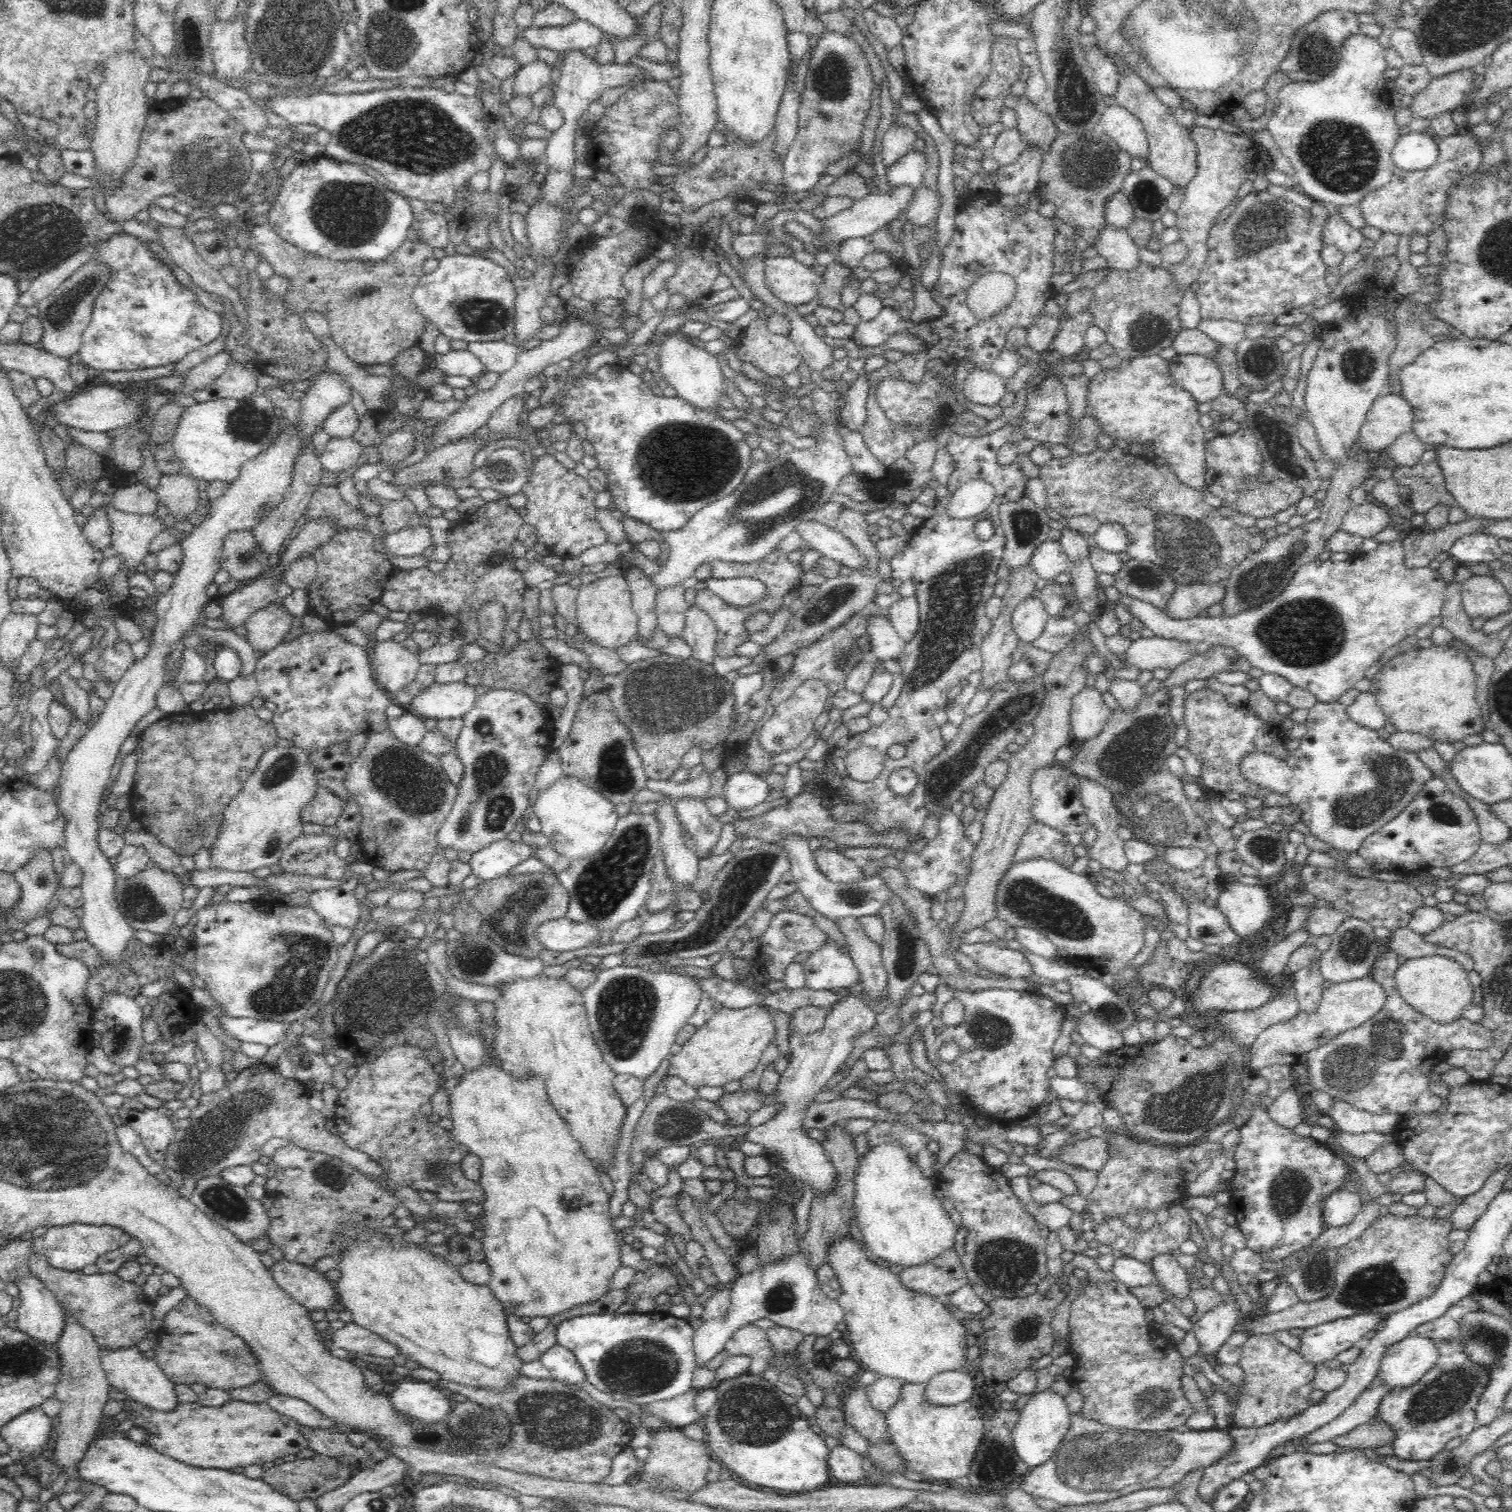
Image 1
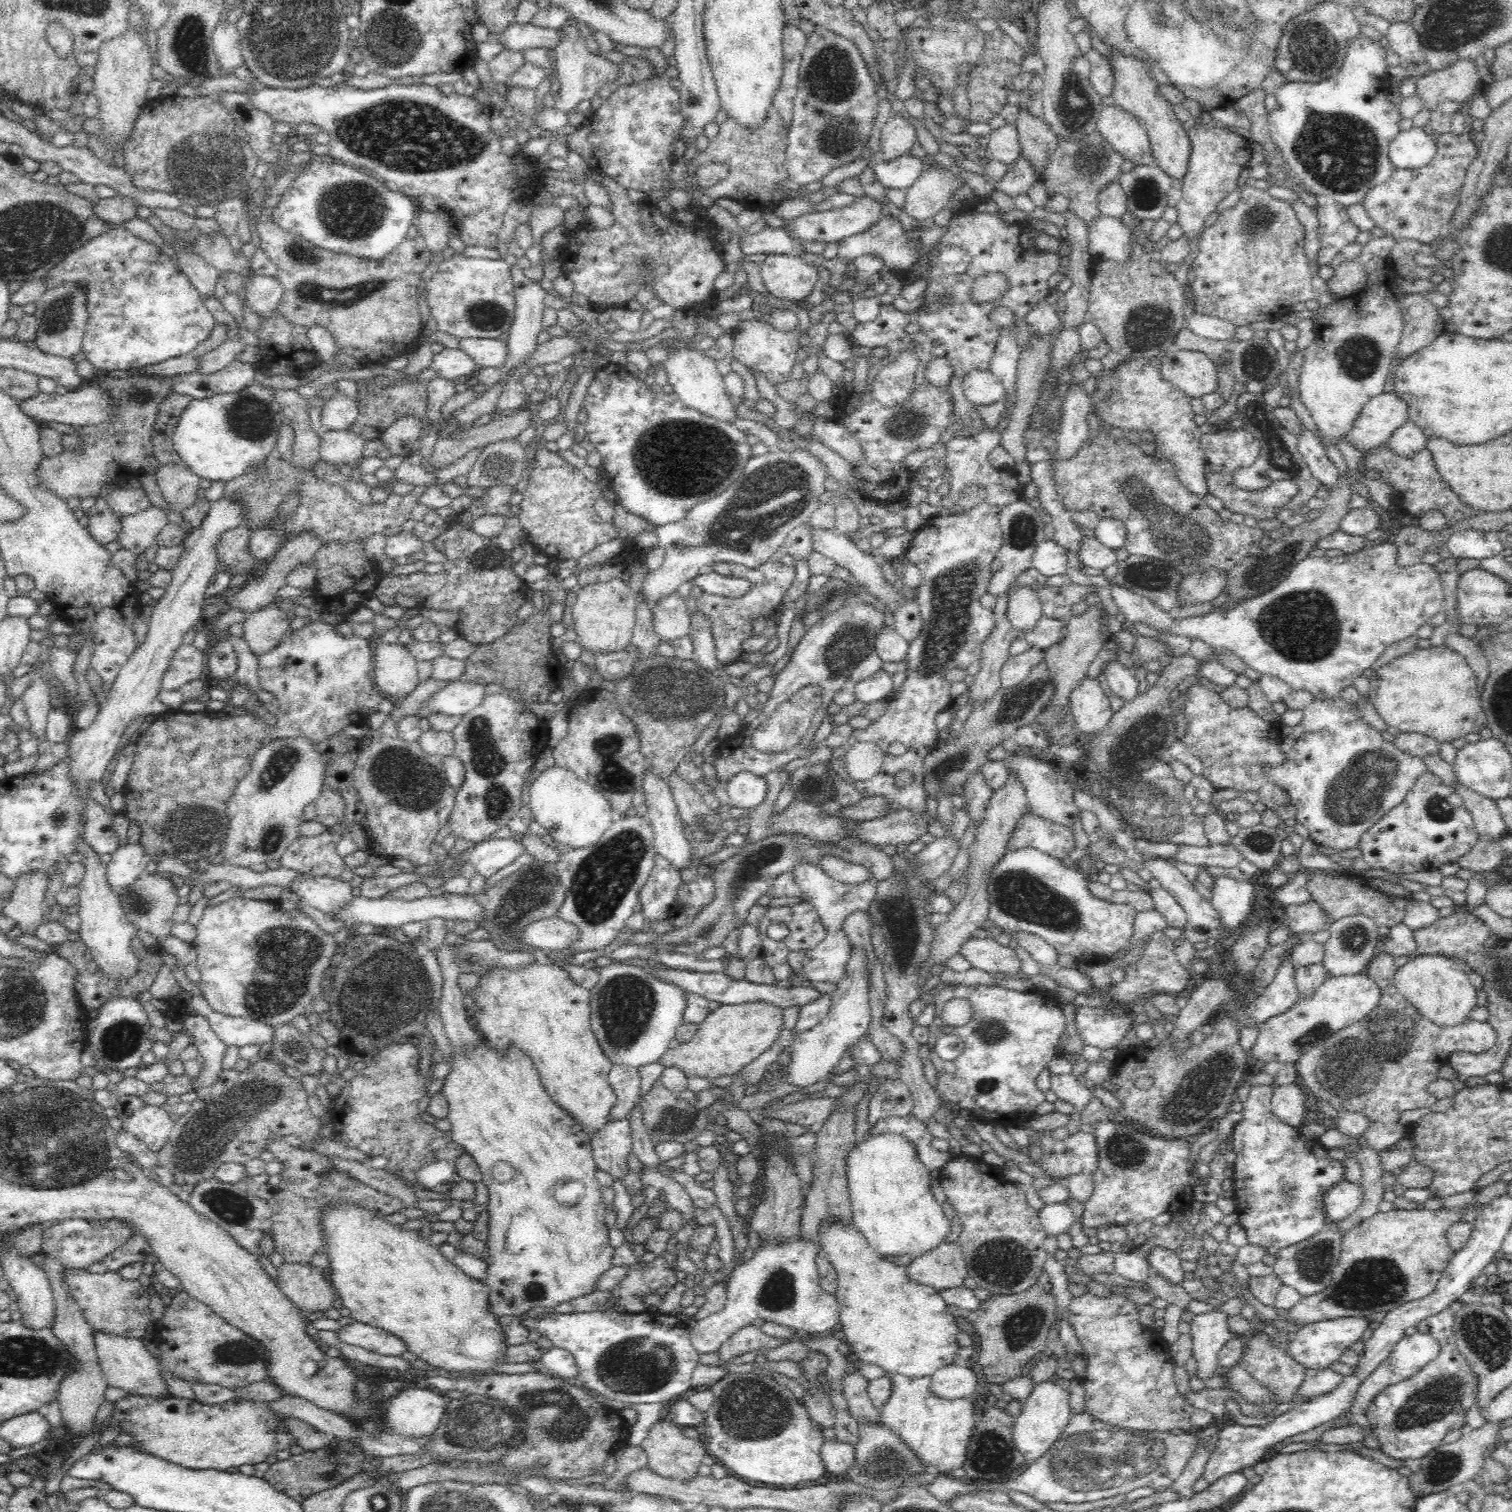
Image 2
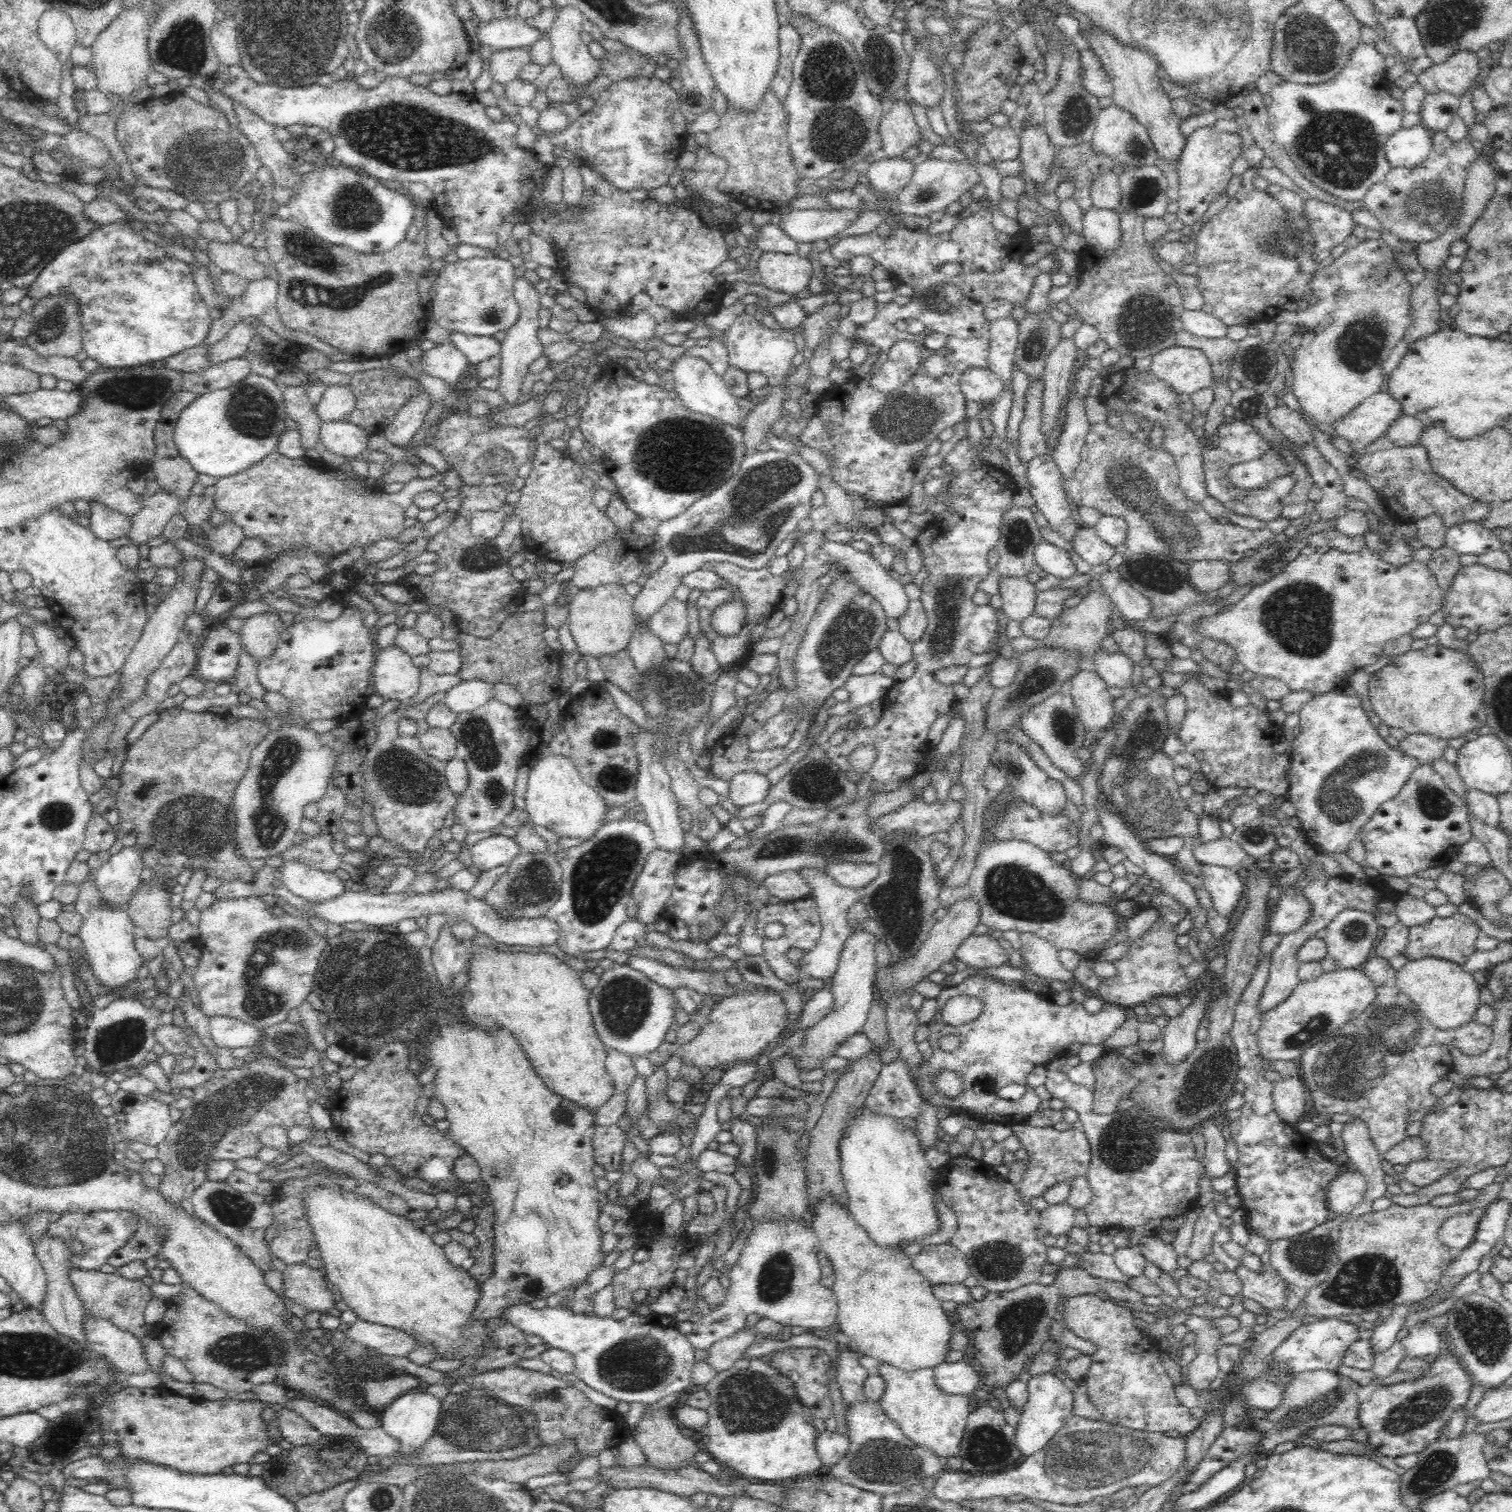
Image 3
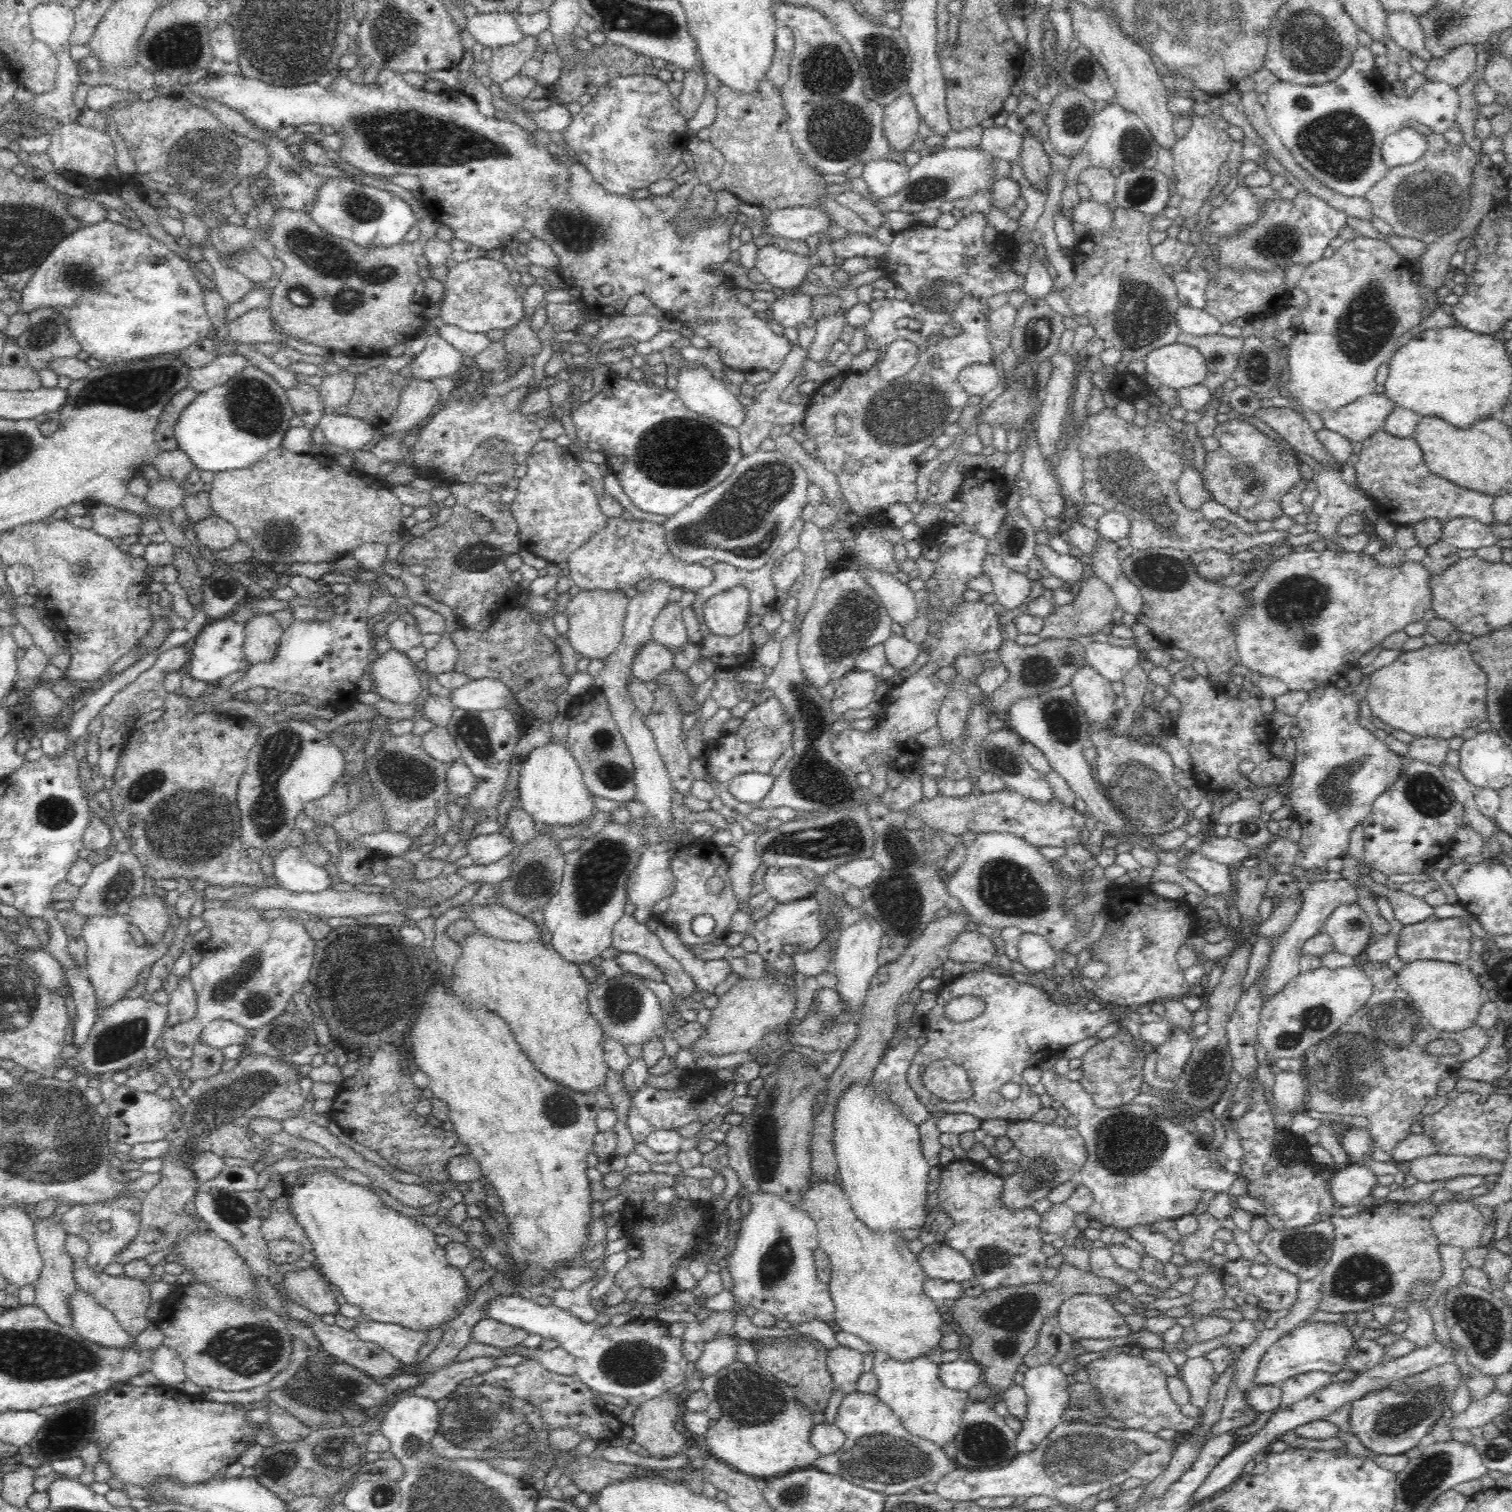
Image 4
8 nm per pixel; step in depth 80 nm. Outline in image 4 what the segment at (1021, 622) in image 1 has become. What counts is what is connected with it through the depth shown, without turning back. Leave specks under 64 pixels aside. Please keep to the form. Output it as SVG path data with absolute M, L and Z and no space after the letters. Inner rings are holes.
M987 555L983 571L993 584L993 597L997 604L1009 611L1018 610L1030 601L1032 575L1016 573L1002 565L1001 555Z

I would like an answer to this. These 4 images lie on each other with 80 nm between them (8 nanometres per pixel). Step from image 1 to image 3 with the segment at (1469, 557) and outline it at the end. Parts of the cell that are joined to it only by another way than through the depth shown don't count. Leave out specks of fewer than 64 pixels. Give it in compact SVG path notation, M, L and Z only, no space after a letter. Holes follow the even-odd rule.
M1472 521L1448 527L1446 532L1446 546L1458 555L1474 554L1481 557L1500 550L1502 545L1497 532L1487 530Z

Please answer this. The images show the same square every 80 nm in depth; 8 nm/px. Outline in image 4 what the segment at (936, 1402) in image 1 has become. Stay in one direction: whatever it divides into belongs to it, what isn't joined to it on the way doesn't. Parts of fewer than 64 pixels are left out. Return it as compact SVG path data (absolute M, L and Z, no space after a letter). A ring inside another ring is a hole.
M958 1359L948 1364L939 1364L939 1380L945 1388L968 1393L982 1381L983 1373L978 1364Z

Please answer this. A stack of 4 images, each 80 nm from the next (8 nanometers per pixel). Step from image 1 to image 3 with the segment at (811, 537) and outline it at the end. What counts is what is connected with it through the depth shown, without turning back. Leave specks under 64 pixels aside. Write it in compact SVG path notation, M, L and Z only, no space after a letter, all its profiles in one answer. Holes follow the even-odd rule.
M825 534L821 536L821 550L830 557L836 568L842 567L844 570L848 570L860 589L874 597L882 605L888 619L899 619L904 614L908 608L908 595L906 595L904 587L898 583L898 580L892 579L886 573L887 570L875 558L872 558L870 553L859 552L852 546L852 542L843 544L842 542L827 540Z

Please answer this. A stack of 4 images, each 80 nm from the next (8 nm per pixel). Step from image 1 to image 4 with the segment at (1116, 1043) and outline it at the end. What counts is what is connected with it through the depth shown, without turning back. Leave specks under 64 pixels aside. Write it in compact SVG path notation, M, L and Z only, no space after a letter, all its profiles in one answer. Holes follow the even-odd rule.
M973 970L967 972L966 975L956 978L955 980L945 981L942 990L937 994L937 1004L934 1010L926 1017L924 1025L928 1029L927 1040L924 1047L919 1048L914 1055L912 1064L908 1069L908 1082L922 1101L922 1104L930 1113L943 1111L944 1113L966 1113L979 1118L980 1120L1002 1119L1009 1122L1012 1121L1030 1121L1030 1118L1038 1112L1042 1106L1040 1105L1040 1097L1036 1095L1031 1086L1027 1085L1022 1079L1022 1072L1026 1068L1032 1068L1036 1064L1045 1061L1052 1053L1058 1052L1071 1044L1076 1044L1086 1038L1098 1038L1097 1034L1111 1024L1115 1026L1120 1024L1122 1017L1118 1016L1115 1010L1102 1009L1099 1012L1091 1014L1085 1006L1079 1001L1077 1003L1069 1003L1067 1005L1059 1005L1049 1000L1048 989L1041 988L1034 982L1021 978L1004 977L998 974ZM956 996L977 996L986 1003L986 1011L982 1016L974 1018L968 1022L960 1022L955 1024L949 1022L944 1017L945 1005ZM942 1059L950 1059L954 1064L962 1067L966 1071L968 1082L972 1085L972 1094L966 1100L958 1100L956 1102L946 1102L936 1098L923 1084L923 1074L926 1067L932 1062ZM1004 1084L1020 1084L1023 1091L1016 1100L1006 1100L1000 1095L1000 1086Z

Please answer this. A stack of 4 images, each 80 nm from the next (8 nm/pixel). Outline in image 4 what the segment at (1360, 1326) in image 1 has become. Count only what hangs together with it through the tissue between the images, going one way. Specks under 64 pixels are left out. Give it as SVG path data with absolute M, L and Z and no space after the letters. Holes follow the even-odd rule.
M1313 1322L1295 1328L1282 1340L1278 1340L1260 1362L1254 1384L1277 1384L1288 1378L1315 1371L1335 1376L1345 1367L1346 1358L1355 1344L1352 1331L1340 1322Z

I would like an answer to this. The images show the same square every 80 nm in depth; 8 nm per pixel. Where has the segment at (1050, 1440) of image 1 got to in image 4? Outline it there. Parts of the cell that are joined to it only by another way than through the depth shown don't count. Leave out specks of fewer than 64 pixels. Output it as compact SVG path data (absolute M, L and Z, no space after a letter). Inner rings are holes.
M1052 1364L1036 1366L1024 1374L1022 1387L1027 1397L1027 1414L1022 1421L1022 1430L1017 1434L1015 1445L1019 1454L1032 1452L1040 1443L1048 1438L1058 1426L1072 1419L1066 1417L1066 1410L1070 1408L1072 1397L1068 1393L1070 1383L1061 1370Z

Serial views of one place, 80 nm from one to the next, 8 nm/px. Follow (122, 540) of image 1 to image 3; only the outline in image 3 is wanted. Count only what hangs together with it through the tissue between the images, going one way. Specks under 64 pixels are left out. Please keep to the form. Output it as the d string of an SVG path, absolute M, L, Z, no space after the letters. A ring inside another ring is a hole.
M160 492L145 497L142 508L130 516L131 530L126 538L134 546L148 545L155 537L162 535L168 521L181 510L176 495Z

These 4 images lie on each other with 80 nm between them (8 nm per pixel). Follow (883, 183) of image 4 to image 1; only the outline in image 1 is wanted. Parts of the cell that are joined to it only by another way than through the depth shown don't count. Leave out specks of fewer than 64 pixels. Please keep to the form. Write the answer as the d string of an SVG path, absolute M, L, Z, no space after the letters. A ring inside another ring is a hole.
M913 149L900 162L887 168L888 182L891 186L920 186L924 172L928 170L928 159L926 153L921 150Z

